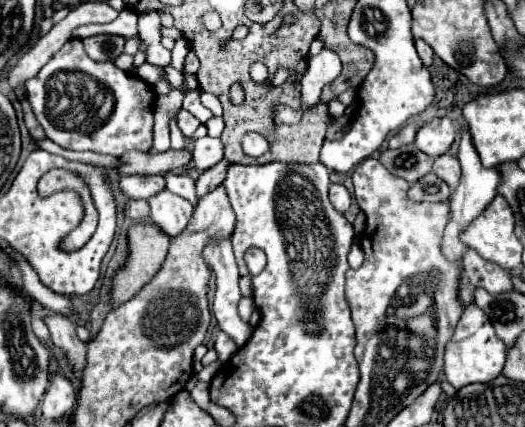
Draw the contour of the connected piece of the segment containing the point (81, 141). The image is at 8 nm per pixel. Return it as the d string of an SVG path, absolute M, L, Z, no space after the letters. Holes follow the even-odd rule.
M79 38L67 40L65 46L41 68L41 72L27 80L27 98L47 138L67 150L91 150L123 156L131 150L149 152L153 148L153 88L141 78L123 72L113 62L91 60ZM99 86L103 86L101 92ZM105 90L110 90L116 100L111 118L67 118L67 102L69 108L85 108L95 114L103 102Z

